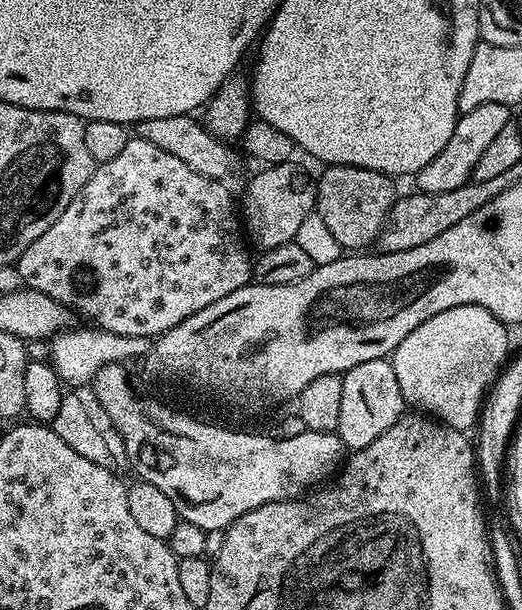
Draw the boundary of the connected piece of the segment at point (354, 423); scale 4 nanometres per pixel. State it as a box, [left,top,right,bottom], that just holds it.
[336,358,408,452]

